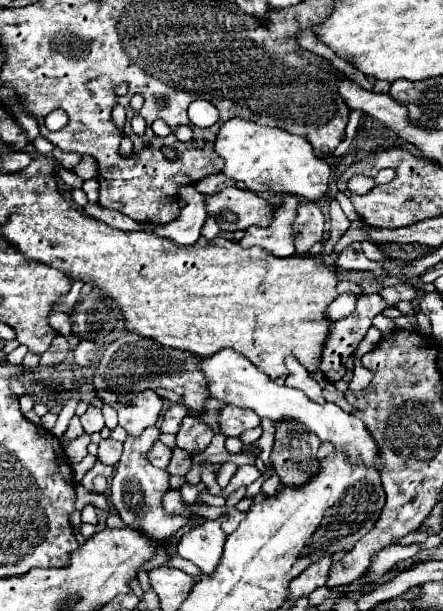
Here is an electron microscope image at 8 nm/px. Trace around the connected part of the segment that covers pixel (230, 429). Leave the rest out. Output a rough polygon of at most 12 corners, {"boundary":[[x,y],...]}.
{"boundary":[[225,406],[219,414],[221,432],[239,436],[257,428],[253,410]]}

